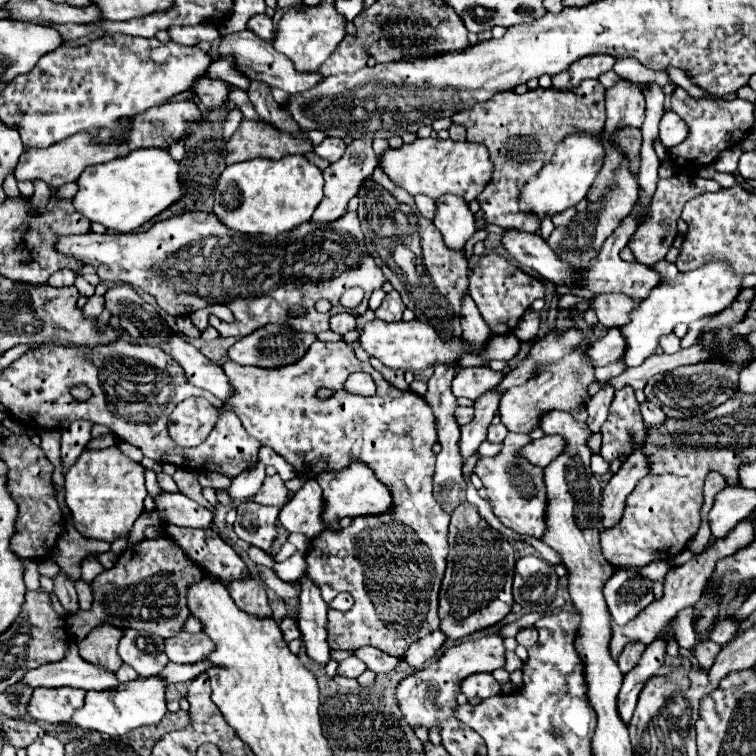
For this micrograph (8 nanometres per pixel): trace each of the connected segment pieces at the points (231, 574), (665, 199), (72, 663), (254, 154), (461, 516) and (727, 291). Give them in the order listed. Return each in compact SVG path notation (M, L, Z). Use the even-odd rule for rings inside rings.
M165 528L165 534L177 542L189 560L199 564L205 572L221 578L223 582L245 580L251 576L249 566L241 556L219 538L211 528Z
M675 174L667 180L659 180L657 190L653 194L653 202L651 202L651 218L643 226L639 226L629 240L629 248L633 250L637 262L651 266L651 264L663 260L677 236L677 218L681 216L683 204L705 192L719 192L719 190L721 190L721 186L715 180L705 180L695 174L693 176L691 174Z
M75 640L71 642L71 652L67 652L67 656L61 662L45 664L35 670L29 670L21 682L31 688L71 686L71 688L83 688L83 690L111 690L119 686L115 674L99 666L87 664L83 662L83 658L79 658Z
M243 120L241 126L237 128L237 132L229 138L227 142L227 158L225 164L237 164L237 162L245 162L251 158L265 158L265 160L279 160L287 154L307 154L311 152L313 146L307 138L307 132L303 132L303 136L287 136L285 132L275 132L275 128L271 128L269 124L263 122L251 122L251 120Z
M461 504L451 514L449 526L449 556L447 570L439 592L441 632L447 638L459 640L471 632L489 628L501 622L513 606L511 584L515 568L513 546L493 530L479 514L477 506Z
M705 264L703 268L677 274L673 280L665 278L659 286L651 290L651 294L639 302L639 306L631 312L631 322L621 326L621 334L625 338L625 354L619 358L625 366L639 366L659 348L659 340L673 332L673 326L681 320L699 320L705 314L717 314L727 308L741 290L741 280L727 268L727 264Z

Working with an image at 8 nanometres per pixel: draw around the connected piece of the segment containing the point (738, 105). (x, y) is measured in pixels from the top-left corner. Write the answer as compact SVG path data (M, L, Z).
M677 88L671 96L671 110L689 126L689 134L685 142L671 148L671 154L675 158L681 158L685 162L675 162L679 166L709 166L713 164L723 150L733 146L735 136L737 142L745 138L745 134L753 128L753 104L741 98L735 98L731 102L727 100L711 100L711 98L693 98L683 88Z

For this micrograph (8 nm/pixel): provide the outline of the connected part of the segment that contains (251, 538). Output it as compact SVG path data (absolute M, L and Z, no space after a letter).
M249 502L249 508L237 510L239 518L233 524L235 534L261 550L269 550L277 536L277 514L277 508Z

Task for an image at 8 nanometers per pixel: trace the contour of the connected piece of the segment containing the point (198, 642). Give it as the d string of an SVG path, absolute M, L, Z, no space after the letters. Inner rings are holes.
M179 632L165 640L165 654L169 662L175 662L175 664L199 662L207 656L207 652L211 652L211 648L215 646L203 634Z

